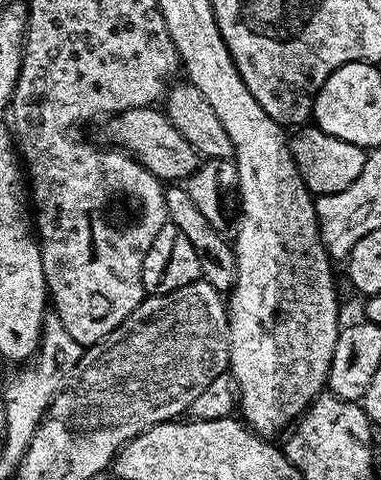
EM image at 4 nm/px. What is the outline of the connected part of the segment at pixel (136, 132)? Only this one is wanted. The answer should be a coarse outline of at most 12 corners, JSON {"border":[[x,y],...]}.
{"border":[[132,107],[106,118],[112,146],[164,183],[183,183],[200,154],[166,112]]}

